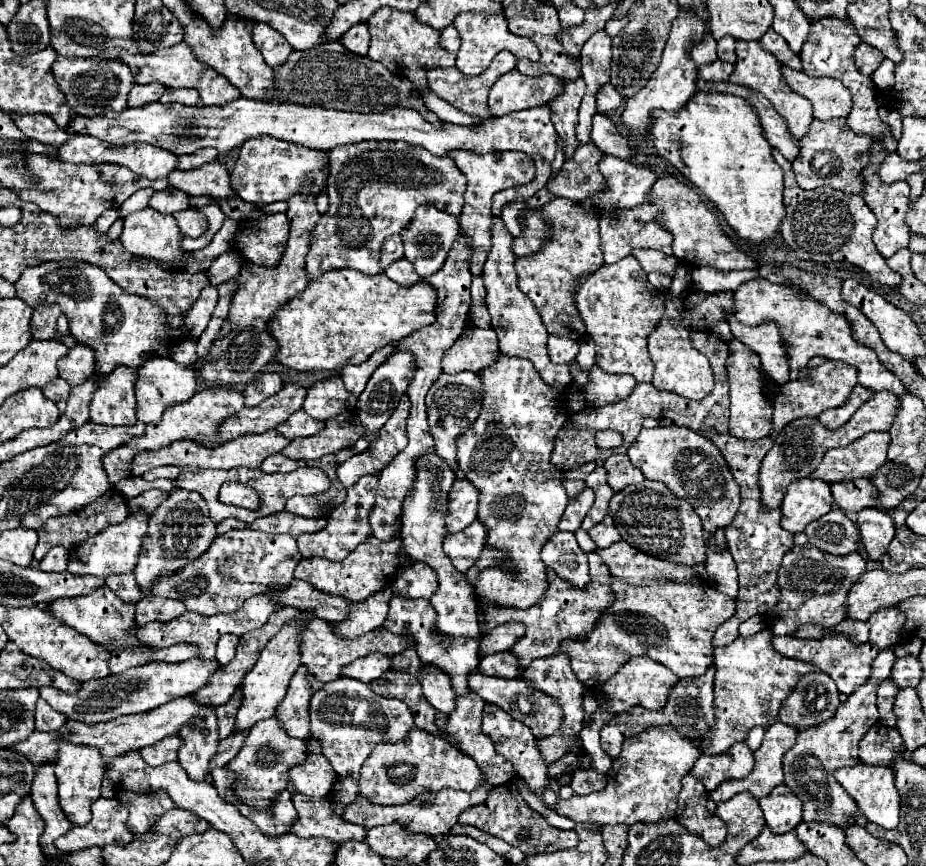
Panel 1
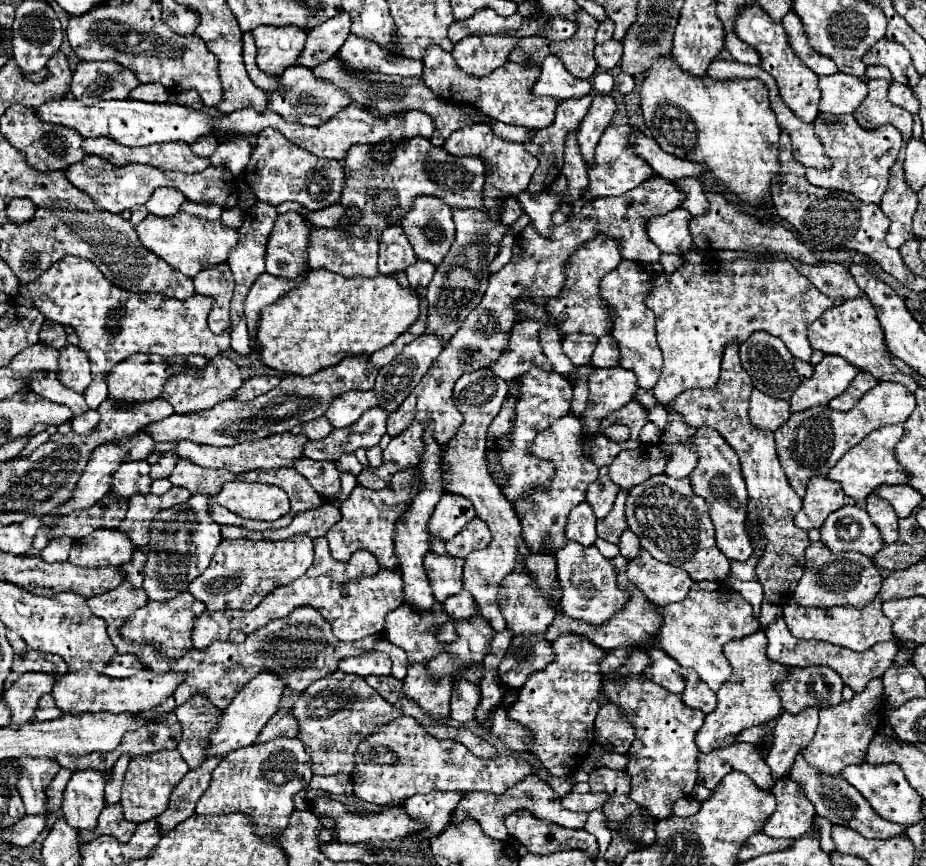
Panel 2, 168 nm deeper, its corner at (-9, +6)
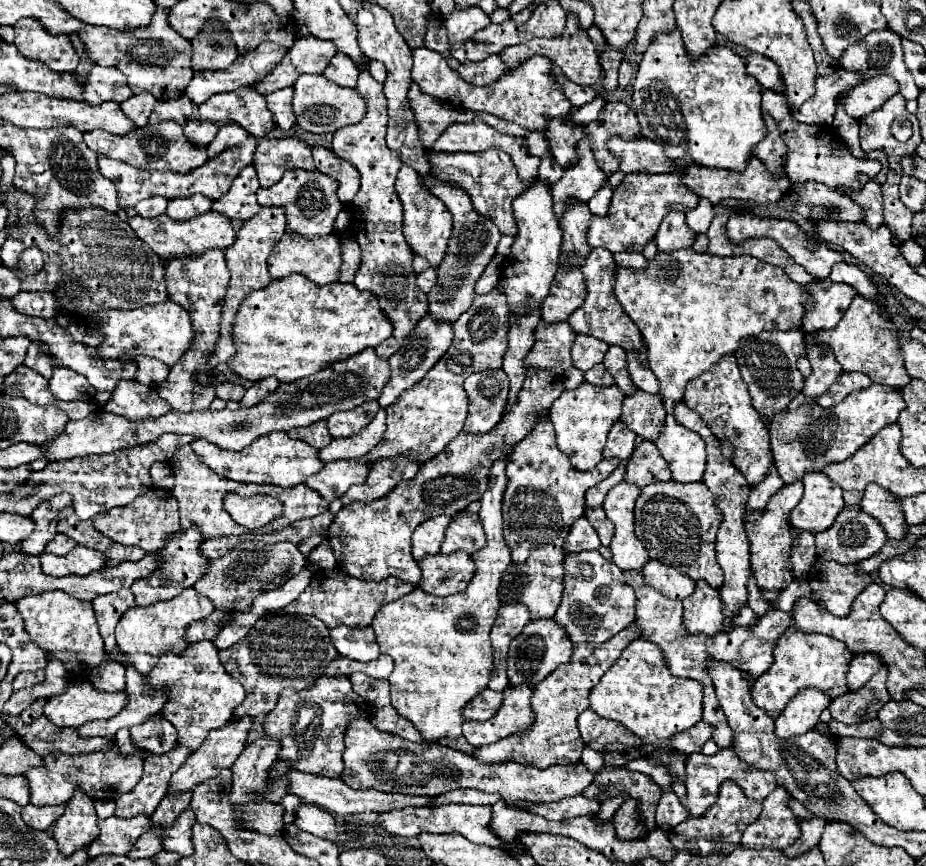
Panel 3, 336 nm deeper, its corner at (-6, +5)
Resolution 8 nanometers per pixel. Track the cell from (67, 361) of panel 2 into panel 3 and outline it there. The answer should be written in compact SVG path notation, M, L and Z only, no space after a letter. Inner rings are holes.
M53 368L53 376L49 380L51 392L57 400L63 401L91 401L96 391L89 385L85 376L71 372L69 368Z

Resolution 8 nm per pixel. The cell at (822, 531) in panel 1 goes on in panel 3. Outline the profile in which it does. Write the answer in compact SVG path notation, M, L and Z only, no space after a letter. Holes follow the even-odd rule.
M843 508L839 516L835 518L833 526L815 534L815 538L817 538L817 556L825 560L835 560L839 564L851 564L851 562L865 560L873 556L875 552L879 552L887 540L881 524L869 514L865 514L863 510L855 510L855 508Z

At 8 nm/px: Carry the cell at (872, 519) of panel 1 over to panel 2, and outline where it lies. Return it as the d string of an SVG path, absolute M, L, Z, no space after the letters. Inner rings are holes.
M870 495L866 499L866 511L880 529L884 543L886 545L894 543L898 539L898 517L890 507L890 503L886 499L880 499L878 495Z

